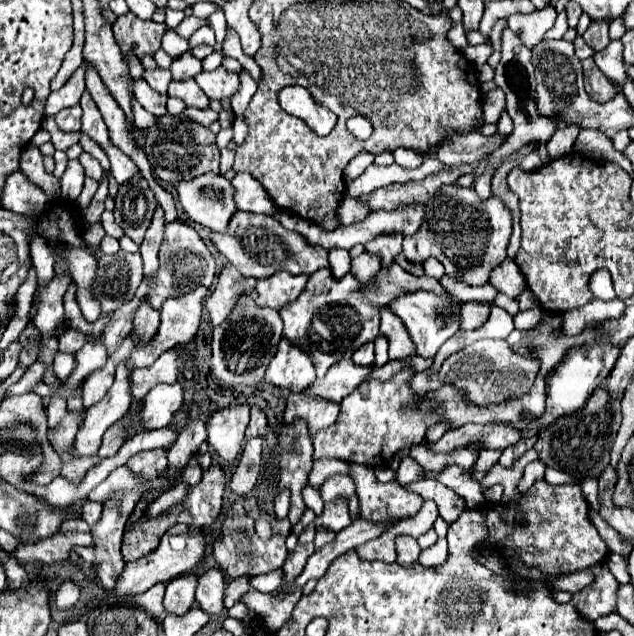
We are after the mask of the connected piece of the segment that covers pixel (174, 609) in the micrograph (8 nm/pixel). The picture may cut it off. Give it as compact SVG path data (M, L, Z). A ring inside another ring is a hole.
M183 574L179 578L173 578L167 584L167 592L163 600L165 610L177 616L183 616L185 612L189 612L195 602L195 586L197 586L195 574Z

